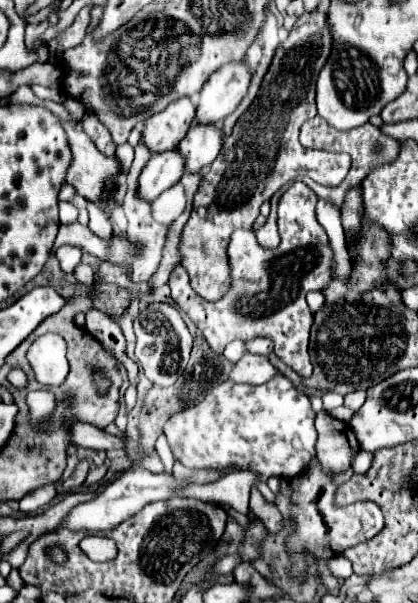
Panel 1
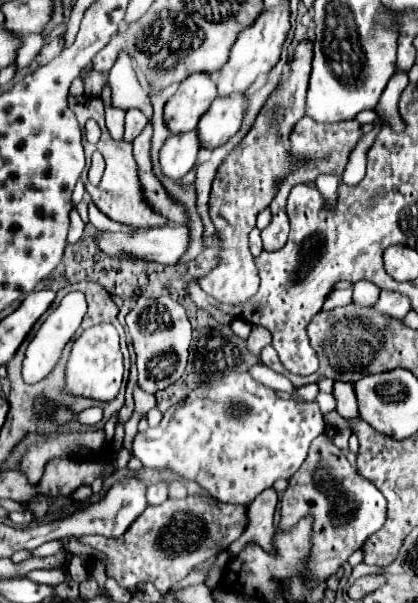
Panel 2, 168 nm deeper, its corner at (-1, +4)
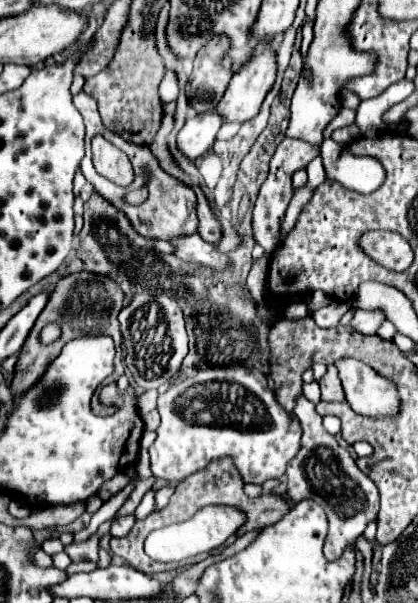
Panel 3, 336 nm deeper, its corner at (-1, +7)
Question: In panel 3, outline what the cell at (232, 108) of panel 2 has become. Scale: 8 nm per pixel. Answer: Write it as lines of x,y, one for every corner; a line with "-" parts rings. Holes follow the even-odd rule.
260,41
256,47
254,47
254,53
252,57
242,65
242,69
232,77
220,105
218,105
218,113
222,113
226,117
226,123
230,121
238,121
238,123
244,123
248,121
250,117
256,117
258,115
258,109
264,101
264,97
268,95
268,91
272,89
274,81
276,81
276,69
278,69
278,63
276,63
276,49
266,43
266,41

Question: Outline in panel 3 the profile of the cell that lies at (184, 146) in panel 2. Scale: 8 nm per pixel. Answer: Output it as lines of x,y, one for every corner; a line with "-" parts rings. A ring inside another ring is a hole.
214,109
192,115
178,133
180,151
184,151
190,159
204,155
208,149
212,149
216,133
222,127
222,123
224,123
222,115
216,113

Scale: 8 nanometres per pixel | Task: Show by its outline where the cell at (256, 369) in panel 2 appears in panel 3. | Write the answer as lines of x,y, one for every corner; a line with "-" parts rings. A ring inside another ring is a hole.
302,395
296,399
294,413
302,427
302,441
300,441
300,451
296,453
294,461
288,463
288,469
286,469
286,475
288,475
286,495
294,503
302,499
314,499
324,507
328,515
328,523
330,523
330,531
324,543
324,557
328,561
336,561
340,559
344,547
348,543
354,543
358,535
364,533
366,525
376,519
380,495
372,479
356,467
356,461
350,457
350,453
342,449
328,431
324,431
322,417
316,413
314,403
310,403

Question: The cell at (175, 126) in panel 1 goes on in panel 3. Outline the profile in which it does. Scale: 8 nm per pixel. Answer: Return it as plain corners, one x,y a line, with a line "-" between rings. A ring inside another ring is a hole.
214,35
194,59
194,71
186,85
186,95
192,97
192,107
198,113
214,109
220,103
234,75
228,47
230,41
226,35

